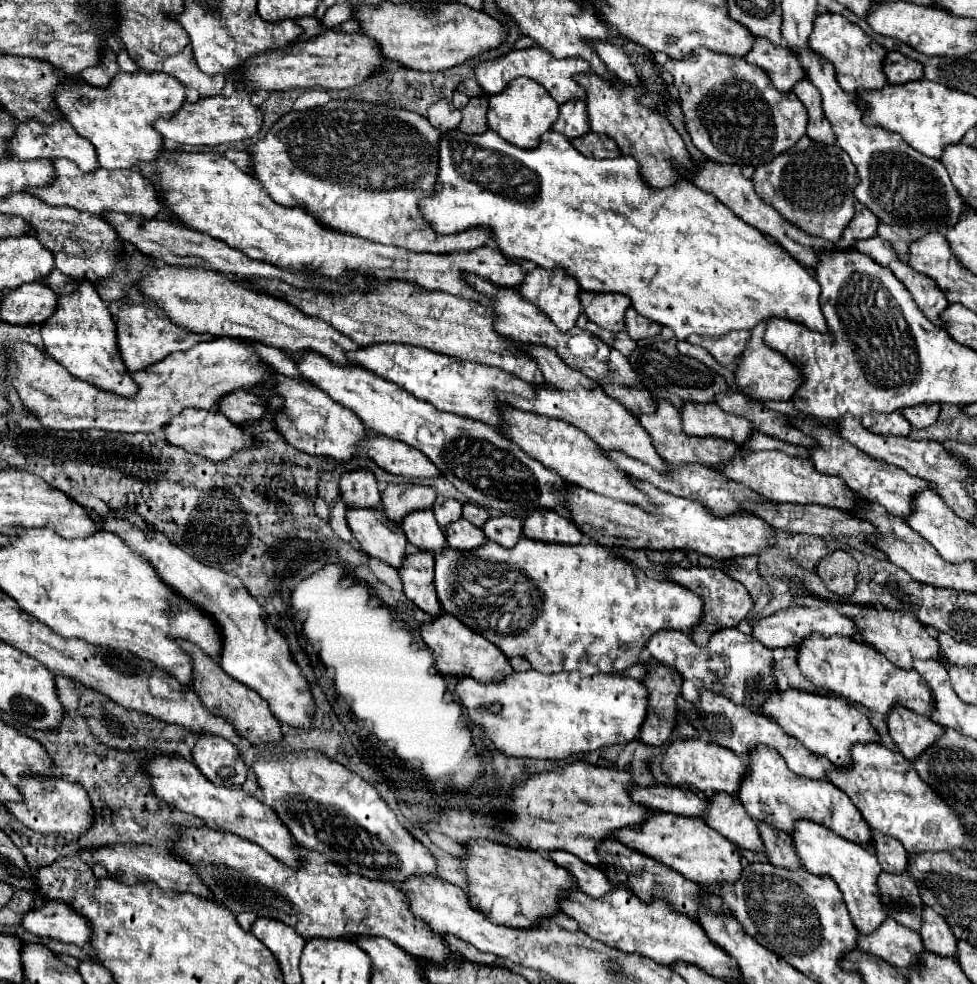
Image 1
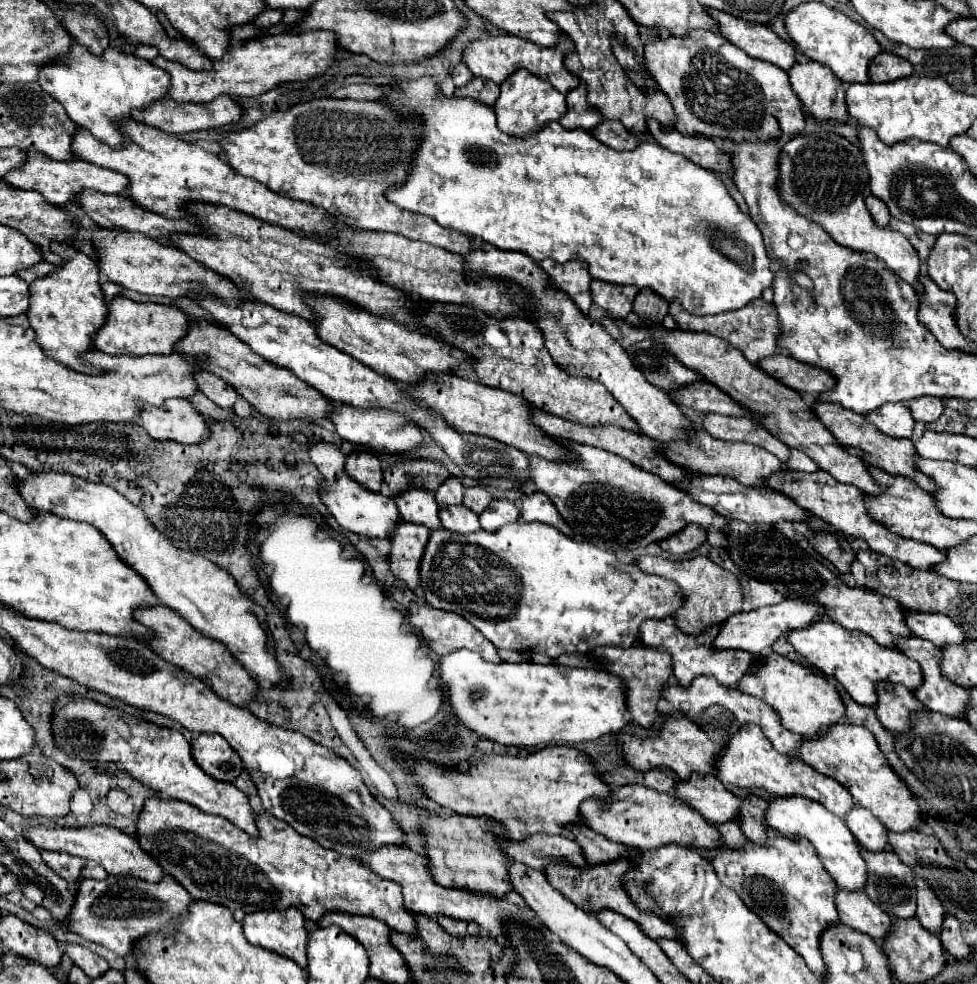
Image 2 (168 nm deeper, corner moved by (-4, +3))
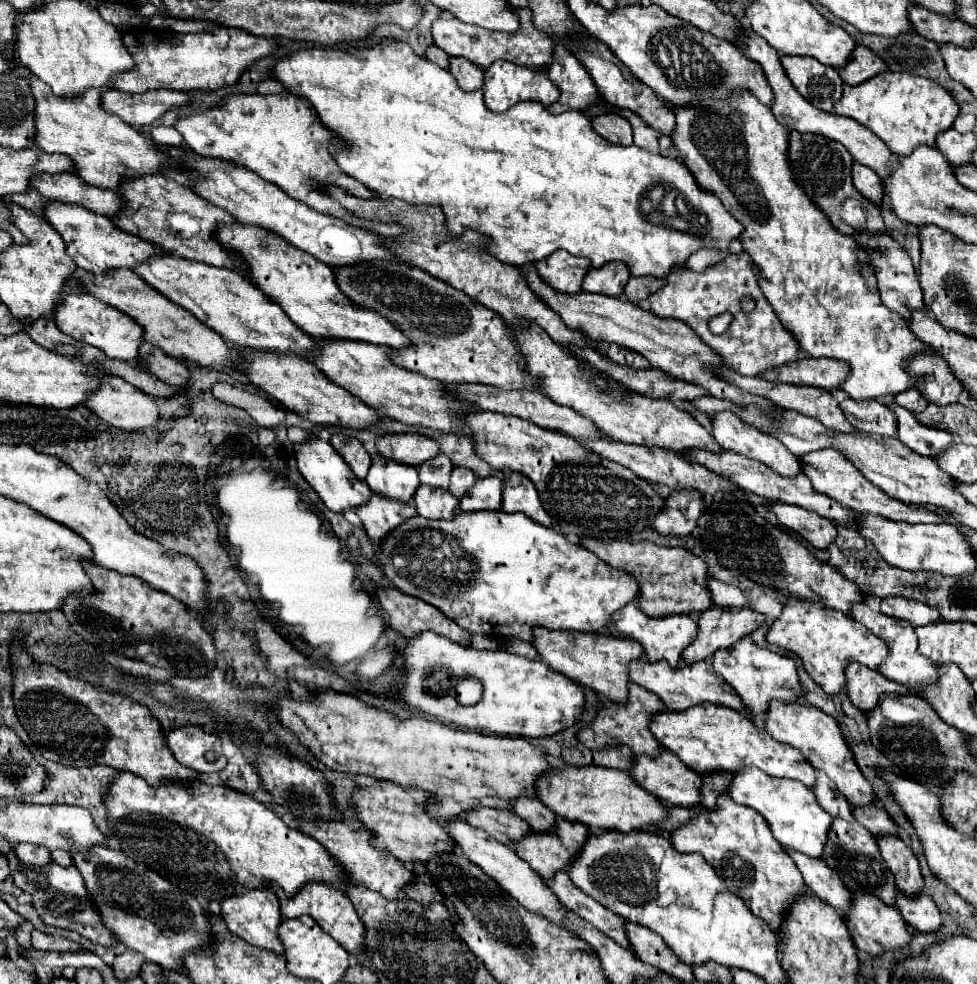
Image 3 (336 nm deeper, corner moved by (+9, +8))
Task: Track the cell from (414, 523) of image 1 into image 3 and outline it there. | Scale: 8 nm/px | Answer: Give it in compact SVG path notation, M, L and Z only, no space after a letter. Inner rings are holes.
M373 455L373 463L365 481L373 493L399 503L409 503L419 487L417 469L383 459L379 455Z

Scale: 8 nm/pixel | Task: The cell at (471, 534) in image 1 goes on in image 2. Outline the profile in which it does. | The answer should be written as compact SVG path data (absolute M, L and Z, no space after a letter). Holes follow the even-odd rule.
M464 504L458 506L440 506L440 522L444 528L454 530L454 532L476 532L480 530L478 516L466 508Z

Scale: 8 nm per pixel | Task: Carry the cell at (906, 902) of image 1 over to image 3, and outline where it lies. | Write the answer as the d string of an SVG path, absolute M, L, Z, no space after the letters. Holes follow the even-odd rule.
M839 817L833 819L823 859L853 893L873 893L883 903L895 905L895 897L897 897L895 877L879 853L877 839L857 821L845 821Z

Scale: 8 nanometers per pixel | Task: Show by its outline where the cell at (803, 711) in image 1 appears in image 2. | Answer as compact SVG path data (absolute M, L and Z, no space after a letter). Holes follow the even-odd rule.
M772 652L770 656L754 662L748 672L738 682L738 690L750 696L762 698L770 704L780 718L780 724L788 730L794 730L802 736L820 734L822 726L832 726L844 720L844 704L832 682L826 682L822 676L814 674L810 668L788 660L782 654Z

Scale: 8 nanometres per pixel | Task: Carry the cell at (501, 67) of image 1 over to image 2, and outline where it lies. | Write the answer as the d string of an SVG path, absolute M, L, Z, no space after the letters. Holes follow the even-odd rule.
M498 34L498 36L484 36L480 40L470 42L464 48L464 64L470 68L470 72L474 76L480 78L488 78L496 84L500 84L502 80L506 80L510 76L510 72L518 70L518 68L526 68L528 72L532 72L534 76L548 80L558 92L566 94L568 90L574 90L574 86L578 86L578 76L574 76L572 72L568 72L568 68L564 66L564 54L574 50L572 42L562 36L560 42L556 46L550 48L542 48L530 40L522 40L518 36L506 36L506 34Z

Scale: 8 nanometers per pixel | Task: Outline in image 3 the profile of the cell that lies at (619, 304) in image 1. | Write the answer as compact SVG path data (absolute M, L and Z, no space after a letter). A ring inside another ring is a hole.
M607 263L601 269L589 269L581 289L587 293L621 297L627 281L629 281L629 269L623 263Z

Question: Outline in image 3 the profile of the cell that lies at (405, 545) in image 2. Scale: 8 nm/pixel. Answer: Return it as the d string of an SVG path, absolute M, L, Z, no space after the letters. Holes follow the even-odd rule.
M373 495L367 505L361 505L357 509L357 515L363 521L371 543L379 547L381 541L389 535L389 531L395 529L395 525L401 525L407 519L415 517L417 511L413 503L397 503L381 495Z

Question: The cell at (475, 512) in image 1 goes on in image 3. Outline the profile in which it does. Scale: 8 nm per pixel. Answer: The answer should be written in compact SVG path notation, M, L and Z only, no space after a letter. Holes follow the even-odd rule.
M455 467L455 469L453 469L453 475L451 475L449 491L451 491L457 499L461 499L461 497L473 487L475 481L477 481L477 477L475 477L473 471L463 469L463 467Z

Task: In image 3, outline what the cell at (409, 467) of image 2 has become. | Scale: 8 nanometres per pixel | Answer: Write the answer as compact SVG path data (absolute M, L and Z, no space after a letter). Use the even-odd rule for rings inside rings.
M385 435L377 437L377 455L403 465L419 467L439 453L439 445L423 435Z

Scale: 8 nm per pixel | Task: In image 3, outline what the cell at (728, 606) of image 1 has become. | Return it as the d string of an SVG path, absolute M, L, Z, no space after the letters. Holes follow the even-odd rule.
M583 539L583 547L607 561L611 567L619 567L633 575L641 587L637 607L649 617L667 615L691 615L713 607L711 591L707 589L709 571L703 559L681 547L659 547L655 543L629 543L629 541L597 541Z

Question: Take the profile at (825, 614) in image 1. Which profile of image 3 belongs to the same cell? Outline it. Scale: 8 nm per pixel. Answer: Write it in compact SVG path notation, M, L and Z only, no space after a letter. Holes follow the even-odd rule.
M713 607L699 615L699 635L697 639L683 651L683 659L687 663L703 661L719 649L733 647L745 635L751 635L765 623L765 615L753 611L751 607L743 609L725 609Z

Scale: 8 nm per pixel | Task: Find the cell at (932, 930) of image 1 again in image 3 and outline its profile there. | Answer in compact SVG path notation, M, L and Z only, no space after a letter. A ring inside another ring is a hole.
M879 837L877 839L881 857L887 867L895 875L897 889L907 897L917 897L923 889L923 875L919 869L919 861L913 855L911 847L899 837Z

